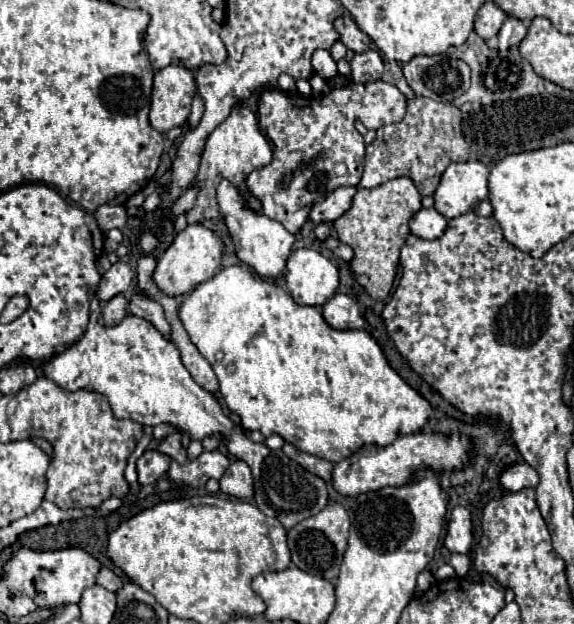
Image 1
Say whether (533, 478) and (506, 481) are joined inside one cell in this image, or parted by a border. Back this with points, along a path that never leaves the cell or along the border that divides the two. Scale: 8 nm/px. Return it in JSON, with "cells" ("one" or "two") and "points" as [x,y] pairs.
{"cells":"one","points":[[529,473]]}

